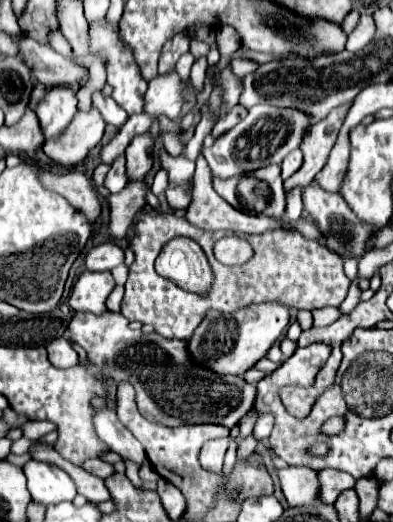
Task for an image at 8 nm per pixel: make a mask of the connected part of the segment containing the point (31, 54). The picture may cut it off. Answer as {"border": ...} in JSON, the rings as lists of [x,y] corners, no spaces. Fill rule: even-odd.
{"border":[[[26,37],[20,41],[20,51],[34,73],[34,77],[46,87],[80,87],[90,79],[86,67],[80,67],[72,59],[62,57],[48,45],[40,45],[34,39]]]}

